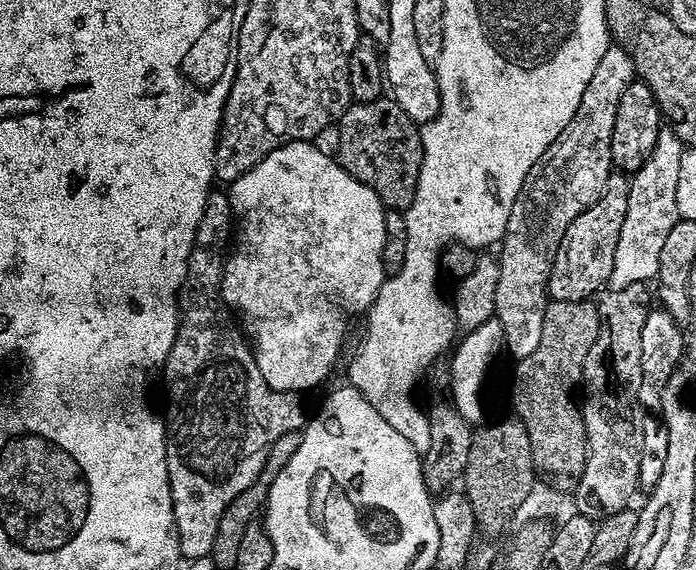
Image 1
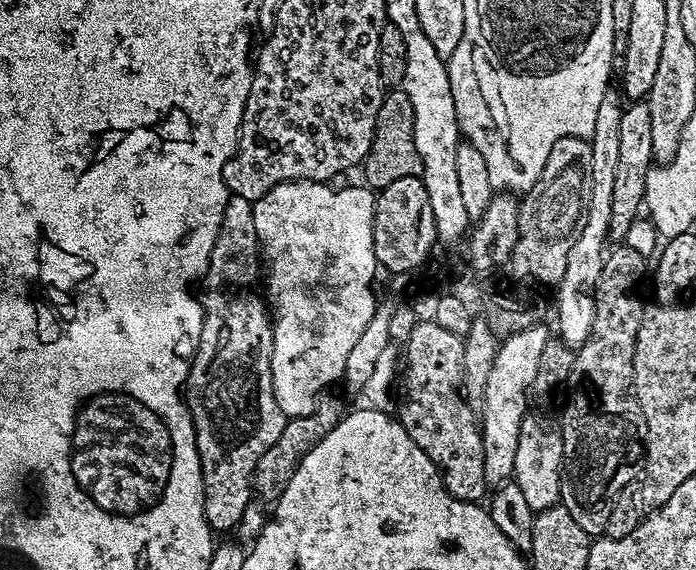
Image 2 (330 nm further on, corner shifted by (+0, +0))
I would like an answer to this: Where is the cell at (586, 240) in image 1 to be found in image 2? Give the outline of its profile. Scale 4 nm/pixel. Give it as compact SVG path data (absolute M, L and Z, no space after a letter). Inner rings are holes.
M632 102L622 114L622 127L619 131L619 153L617 173L613 187L613 209L609 239L614 242L625 241L634 221L639 219L643 209L646 190L646 175L655 161L653 139L650 127L650 106L647 102Z

